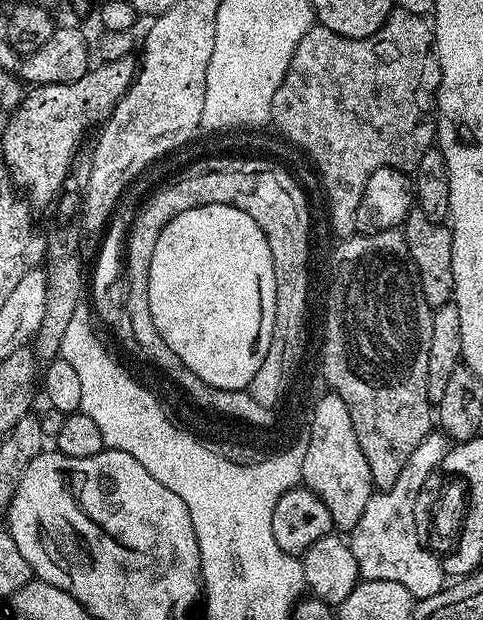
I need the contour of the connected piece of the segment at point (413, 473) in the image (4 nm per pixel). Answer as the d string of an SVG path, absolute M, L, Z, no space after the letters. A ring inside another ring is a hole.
M443 432L428 434L426 440L414 448L410 460L406 460L406 468L402 468L402 476L394 480L391 488L373 493L358 524L354 524L350 531L350 545L354 560L358 560L361 579L390 580L402 584L416 600L429 598L434 596L434 592L444 589L446 575L443 561L424 547L425 539L418 532L414 520L414 500L418 500L418 492L422 492L426 476L443 463L449 445L450 440Z

